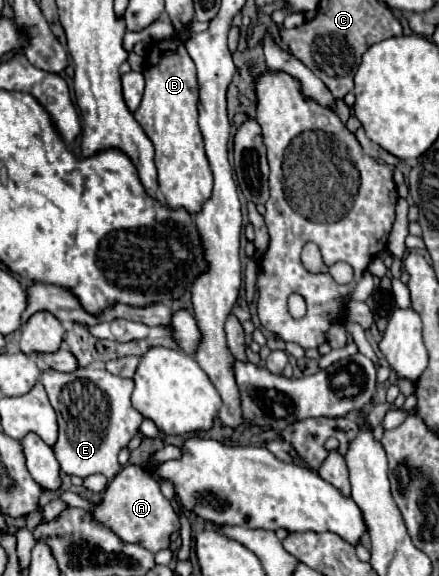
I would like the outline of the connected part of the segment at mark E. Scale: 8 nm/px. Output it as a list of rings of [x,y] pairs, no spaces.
[[[47,368],[41,372],[41,384],[49,394],[59,422],[59,438],[53,444],[53,452],[61,472],[81,478],[101,472],[111,480],[121,470],[117,462],[119,450],[129,444],[143,420],[131,404],[133,380],[109,374],[107,370],[79,368],[65,374]]]

